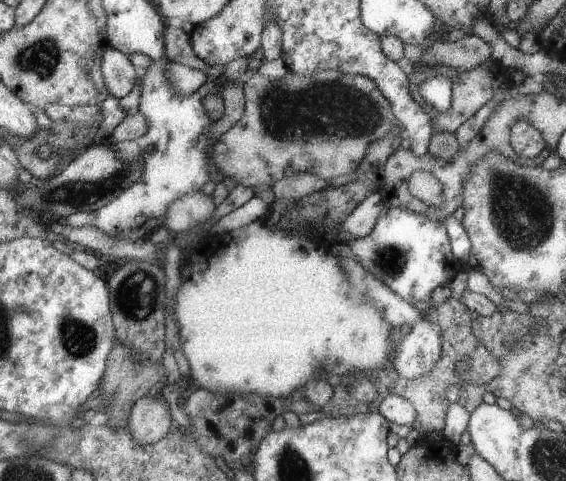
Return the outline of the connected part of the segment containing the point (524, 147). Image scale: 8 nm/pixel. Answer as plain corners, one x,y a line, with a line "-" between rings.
524,119
516,121
506,131
506,141
510,143
517,156
526,159
535,158
545,146
541,136
539,136
539,132

